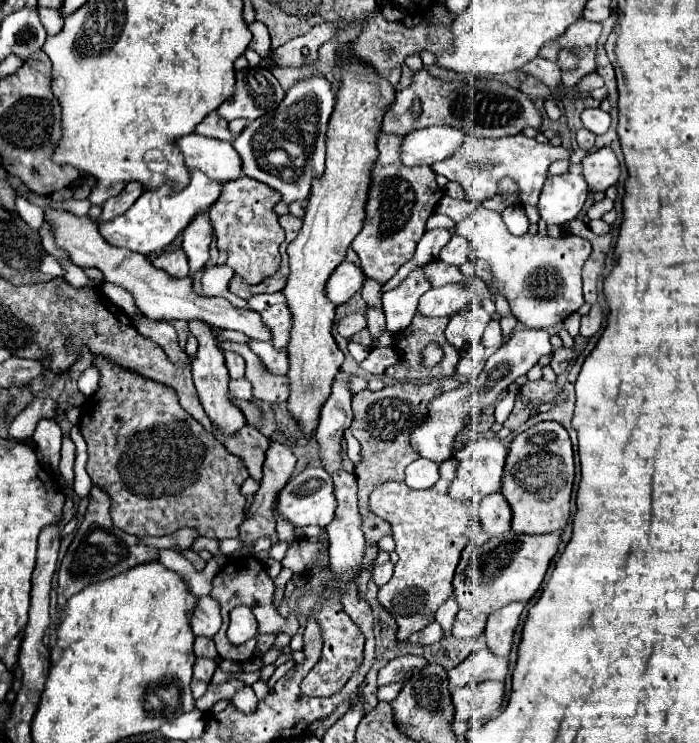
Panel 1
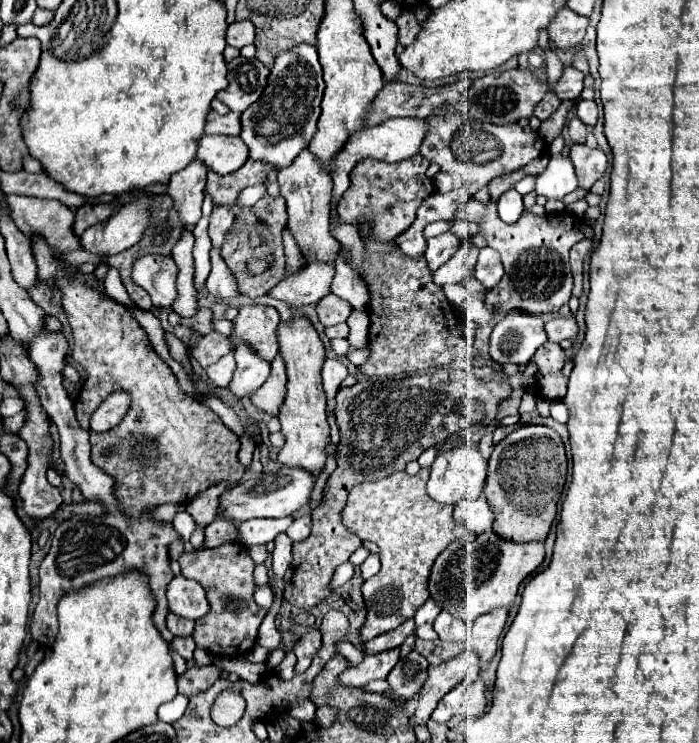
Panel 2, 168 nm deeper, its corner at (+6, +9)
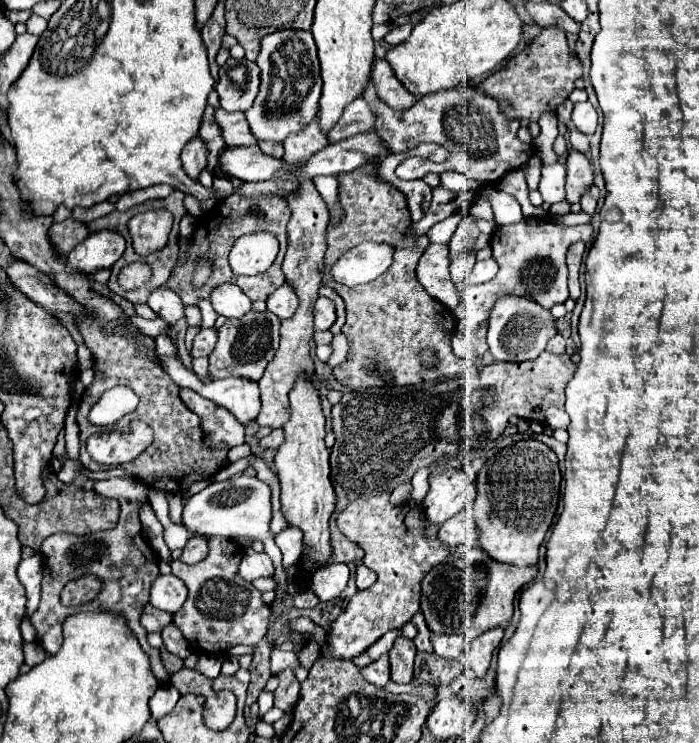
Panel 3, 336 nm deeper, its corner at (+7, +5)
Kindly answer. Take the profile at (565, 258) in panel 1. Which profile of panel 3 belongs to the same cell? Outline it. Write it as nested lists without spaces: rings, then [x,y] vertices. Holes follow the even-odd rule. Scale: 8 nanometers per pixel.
[[[522,219],[514,225],[502,225],[494,231],[490,239],[492,255],[500,265],[498,275],[482,285],[476,285],[460,295],[460,307],[456,309],[458,333],[474,335],[478,327],[488,321],[494,303],[500,297],[514,295],[526,297],[544,305],[544,309],[552,309],[556,303],[564,303],[568,299],[568,269],[566,269],[566,251],[576,241],[590,241],[592,225],[576,225],[566,227],[552,219]]]

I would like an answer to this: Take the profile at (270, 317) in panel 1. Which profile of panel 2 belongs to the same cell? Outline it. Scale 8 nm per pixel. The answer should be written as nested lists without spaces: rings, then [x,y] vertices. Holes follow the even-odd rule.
[[[247,305],[239,307],[237,319],[233,323],[233,337],[231,349],[245,343],[249,345],[259,357],[265,361],[273,361],[279,351],[277,341],[277,327],[279,327],[279,313],[275,307],[267,305]]]

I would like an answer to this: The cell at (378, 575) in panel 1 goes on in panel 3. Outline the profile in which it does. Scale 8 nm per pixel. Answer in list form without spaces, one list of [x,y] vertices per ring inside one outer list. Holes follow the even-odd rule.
[[[358,565],[358,569],[356,569],[356,585],[358,585],[358,589],[370,587],[374,581],[376,581],[376,573],[372,569],[368,569],[366,565]]]

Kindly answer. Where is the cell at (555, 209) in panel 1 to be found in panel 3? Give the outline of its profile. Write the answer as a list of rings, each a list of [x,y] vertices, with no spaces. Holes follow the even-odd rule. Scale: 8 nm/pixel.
[[[554,163],[548,167],[542,167],[542,179],[538,187],[542,199],[546,203],[558,203],[566,199],[566,165]]]

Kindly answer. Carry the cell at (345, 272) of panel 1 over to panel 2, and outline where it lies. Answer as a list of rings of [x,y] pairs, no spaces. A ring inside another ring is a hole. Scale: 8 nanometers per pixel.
[[[307,263],[305,269],[299,269],[297,273],[285,277],[279,281],[269,295],[285,301],[291,307],[303,307],[309,303],[317,303],[325,293],[331,289],[335,269],[323,263]]]

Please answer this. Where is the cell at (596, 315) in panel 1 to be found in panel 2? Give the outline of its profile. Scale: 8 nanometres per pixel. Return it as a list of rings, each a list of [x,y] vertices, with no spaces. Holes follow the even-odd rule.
[[[551,317],[545,323],[545,331],[549,341],[553,343],[561,343],[563,339],[575,339],[577,337],[577,323],[575,319],[567,319],[567,317]]]

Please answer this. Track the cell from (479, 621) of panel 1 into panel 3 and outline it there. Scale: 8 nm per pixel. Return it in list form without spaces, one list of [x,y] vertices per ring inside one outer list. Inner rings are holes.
[[[432,633],[432,645],[434,645],[434,653],[446,659],[458,659],[464,649],[468,647],[466,637],[462,635],[446,635],[446,633]]]

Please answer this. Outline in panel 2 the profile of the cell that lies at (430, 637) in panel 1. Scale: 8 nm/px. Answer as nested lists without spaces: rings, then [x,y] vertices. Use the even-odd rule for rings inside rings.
[[[409,619],[403,625],[399,625],[397,629],[389,631],[389,633],[383,633],[383,635],[377,635],[377,639],[373,639],[373,641],[367,641],[363,653],[365,655],[369,655],[369,653],[375,655],[375,653],[381,653],[381,651],[399,647],[405,641],[405,637],[413,635],[413,631],[415,631],[415,625],[413,625],[413,619]]]

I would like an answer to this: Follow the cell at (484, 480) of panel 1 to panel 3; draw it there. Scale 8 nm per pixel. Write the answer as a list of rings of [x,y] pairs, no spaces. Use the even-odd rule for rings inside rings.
[[[448,469],[430,477],[430,489],[422,505],[428,521],[442,525],[458,511],[464,511],[466,503],[474,501],[474,495],[476,485],[466,473],[462,469]]]

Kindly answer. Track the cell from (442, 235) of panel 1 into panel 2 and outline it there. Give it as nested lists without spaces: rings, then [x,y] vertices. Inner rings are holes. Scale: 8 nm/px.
[[[437,221],[437,223],[431,223],[431,225],[427,225],[425,227],[425,239],[429,239],[429,237],[433,237],[433,235],[439,235],[439,233],[445,233],[445,231],[449,231],[449,227],[451,227],[451,223],[449,221]]]

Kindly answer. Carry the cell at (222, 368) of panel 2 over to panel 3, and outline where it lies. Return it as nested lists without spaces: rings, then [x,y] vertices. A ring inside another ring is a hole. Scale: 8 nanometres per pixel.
[[[200,357],[192,361],[192,371],[200,377],[200,379],[210,379],[210,371],[208,371],[208,359]]]

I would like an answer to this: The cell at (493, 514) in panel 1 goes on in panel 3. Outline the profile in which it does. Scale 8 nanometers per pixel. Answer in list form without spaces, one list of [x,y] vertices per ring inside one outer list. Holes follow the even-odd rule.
[[[460,511],[458,515],[454,515],[452,519],[444,521],[440,525],[440,533],[438,533],[440,541],[448,543],[450,547],[456,547],[464,541],[478,541],[478,527],[476,523],[470,519],[468,511]]]

